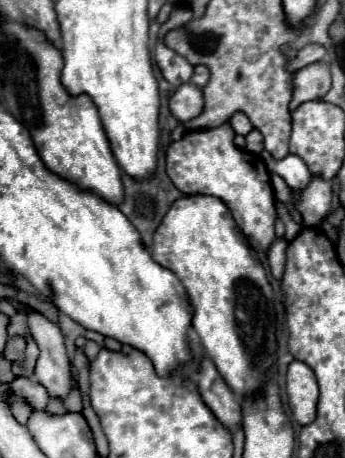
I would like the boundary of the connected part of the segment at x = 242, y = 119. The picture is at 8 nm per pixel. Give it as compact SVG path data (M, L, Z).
M235 113L235 115L229 119L229 123L231 123L231 127L235 129L235 133L239 133L239 135L247 135L247 133L253 129L251 121L249 121L247 115L243 115L243 113Z

